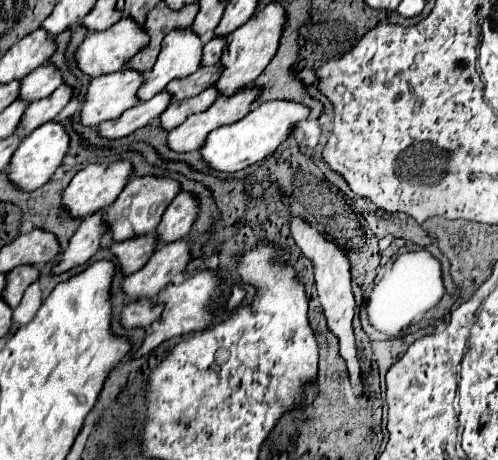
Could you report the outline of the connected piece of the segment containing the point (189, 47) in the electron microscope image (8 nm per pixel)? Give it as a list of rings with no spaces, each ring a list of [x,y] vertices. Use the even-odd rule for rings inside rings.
[[[174,30],[162,40],[162,50],[154,68],[146,74],[142,88],[138,88],[140,102],[150,100],[176,78],[190,76],[200,68],[202,42],[192,30]]]

